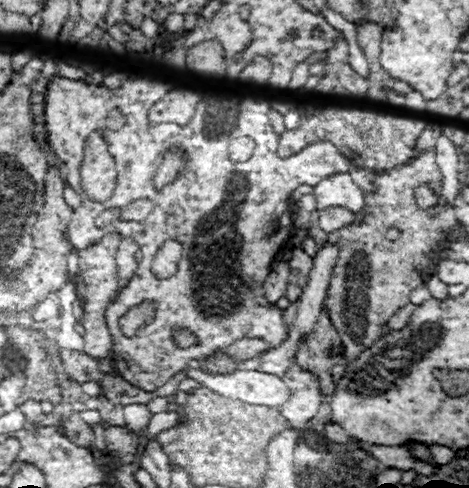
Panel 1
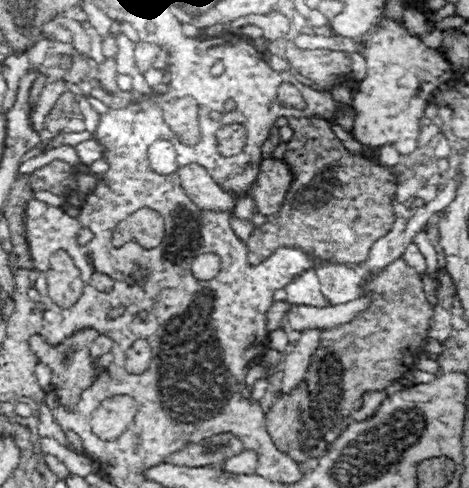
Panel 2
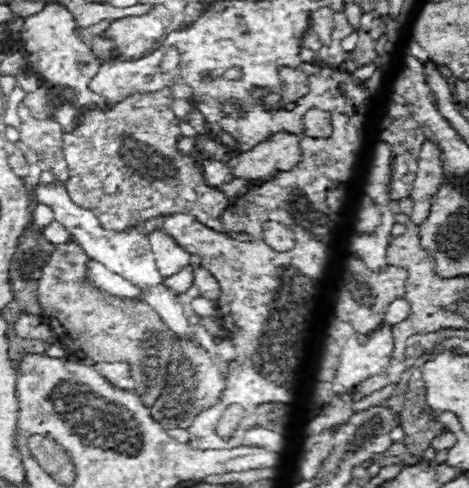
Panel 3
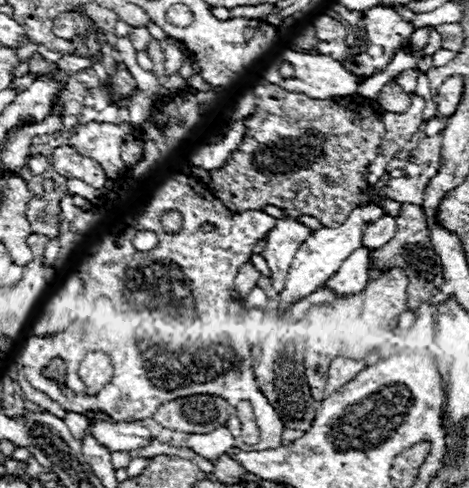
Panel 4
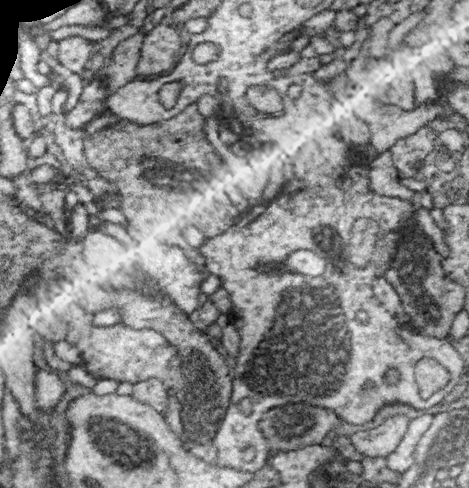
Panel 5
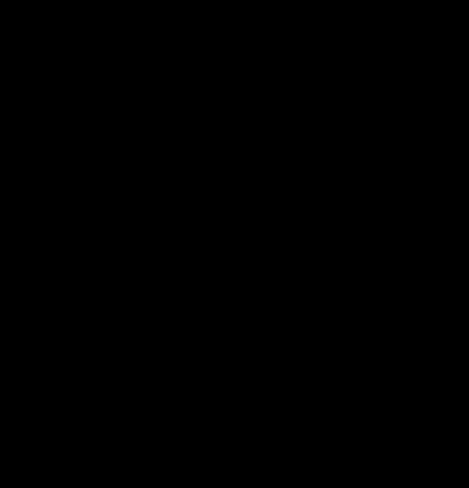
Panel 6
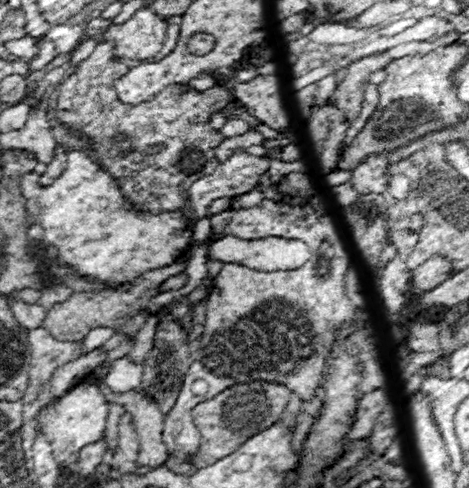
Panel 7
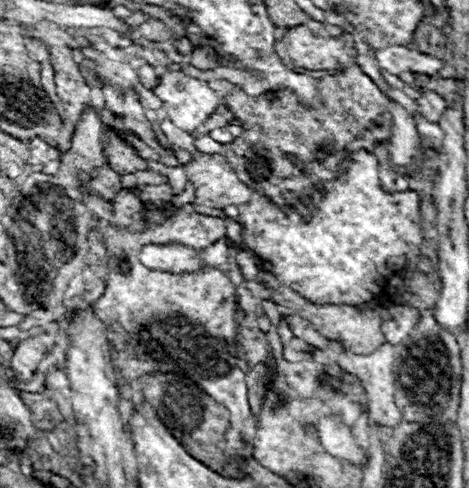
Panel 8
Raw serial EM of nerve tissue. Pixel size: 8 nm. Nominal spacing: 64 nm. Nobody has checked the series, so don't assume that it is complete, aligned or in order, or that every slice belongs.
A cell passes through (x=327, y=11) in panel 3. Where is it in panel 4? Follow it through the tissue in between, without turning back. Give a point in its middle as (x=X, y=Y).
(x=174, y=53)

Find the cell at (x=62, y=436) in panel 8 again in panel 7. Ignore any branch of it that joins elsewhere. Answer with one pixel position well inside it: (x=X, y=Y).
(x=352, y=469)

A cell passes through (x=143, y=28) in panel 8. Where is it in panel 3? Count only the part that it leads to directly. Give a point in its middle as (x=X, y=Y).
(x=353, y=13)

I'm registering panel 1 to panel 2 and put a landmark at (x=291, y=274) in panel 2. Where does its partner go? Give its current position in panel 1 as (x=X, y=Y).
(x=322, y=168)

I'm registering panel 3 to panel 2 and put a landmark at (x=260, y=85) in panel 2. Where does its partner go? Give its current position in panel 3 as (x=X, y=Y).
(x=197, y=52)

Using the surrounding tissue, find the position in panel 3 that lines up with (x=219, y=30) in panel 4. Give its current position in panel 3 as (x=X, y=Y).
(x=273, y=6)

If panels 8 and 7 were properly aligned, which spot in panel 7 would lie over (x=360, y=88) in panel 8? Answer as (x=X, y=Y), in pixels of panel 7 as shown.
(x=90, y=74)

